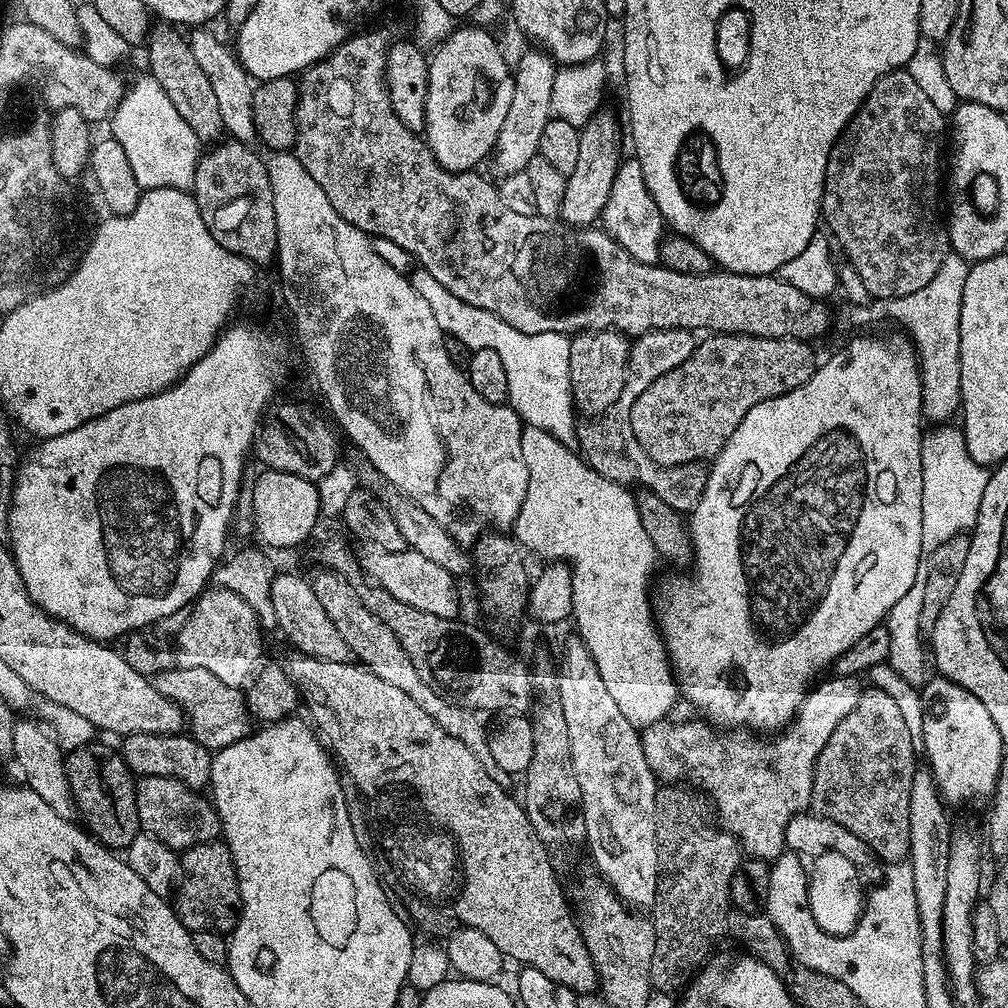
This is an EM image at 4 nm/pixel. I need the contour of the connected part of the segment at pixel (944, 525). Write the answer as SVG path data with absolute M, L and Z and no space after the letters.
M959 427L936 428L920 442L922 450L922 546L931 554L947 542L975 528L982 494L990 475L985 465L970 458L964 433Z

